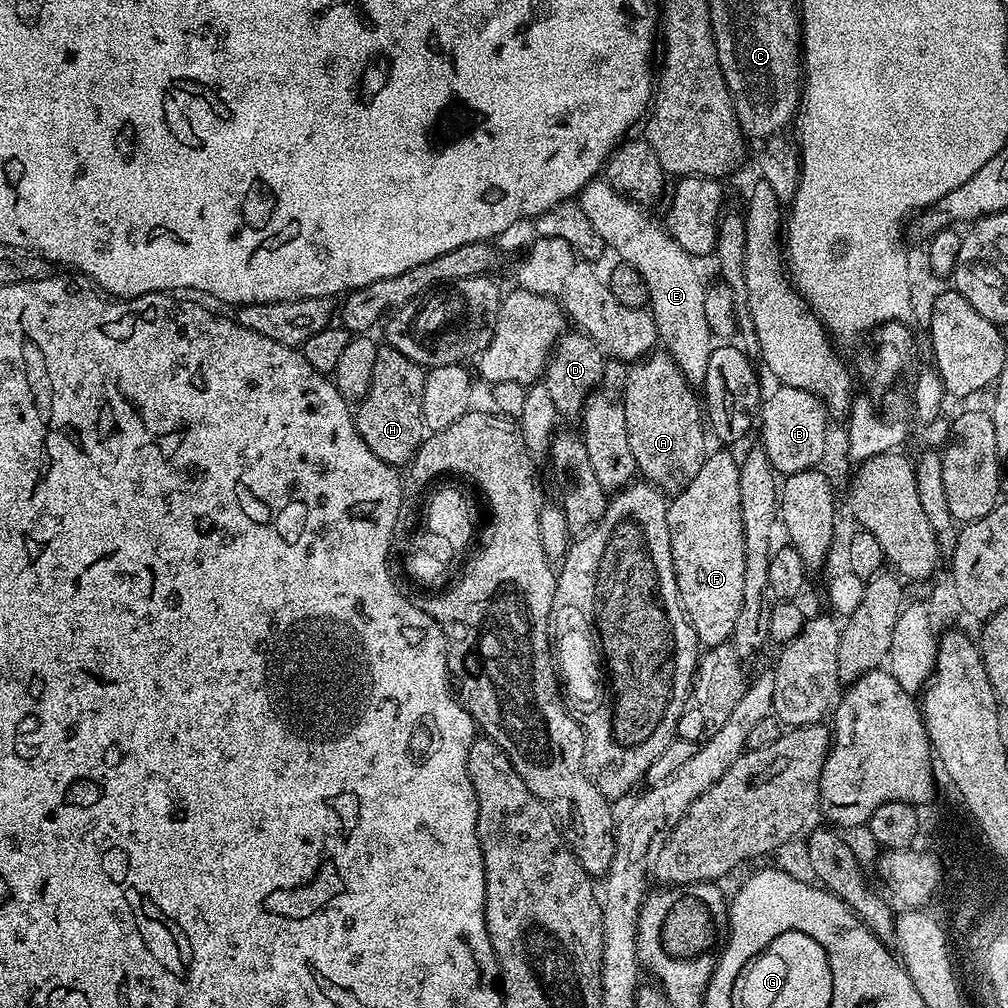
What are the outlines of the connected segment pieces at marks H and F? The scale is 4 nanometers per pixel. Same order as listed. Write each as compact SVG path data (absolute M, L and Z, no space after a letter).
M387 346L377 347L370 390L359 401L354 419L362 442L366 442L366 446L370 446L370 450L374 450L374 454L378 454L382 462L393 466L407 465L426 439L422 418L425 375L425 368L418 362L410 362L406 354Z
M709 455L702 470L694 474L694 482L675 493L668 506L670 550L680 603L705 649L733 639L743 606L747 554L740 509L740 467L728 456Z

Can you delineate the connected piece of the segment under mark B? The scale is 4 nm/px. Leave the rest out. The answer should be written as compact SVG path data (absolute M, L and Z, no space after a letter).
M776 386L772 393L763 397L758 409L758 432L760 428L760 438L762 447L767 453L769 462L781 477L787 478L806 472L817 467L816 464L824 456L824 451L828 448L828 419L830 413L823 400L819 400L814 394L806 390L798 390L794 386Z

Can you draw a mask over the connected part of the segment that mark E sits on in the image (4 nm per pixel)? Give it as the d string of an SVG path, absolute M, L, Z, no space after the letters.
M597 178L580 191L580 209L590 218L590 226L598 230L605 245L620 255L625 264L634 266L646 282L650 311L656 323L656 334L663 351L676 363L678 370L693 386L703 385L706 366L714 347L714 335L706 320L706 281L696 269L697 261L668 233L667 227L655 224L645 209L633 204L608 185L607 179Z

